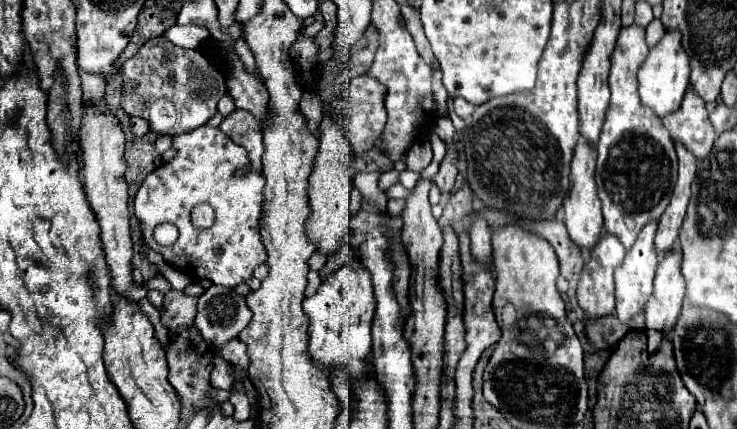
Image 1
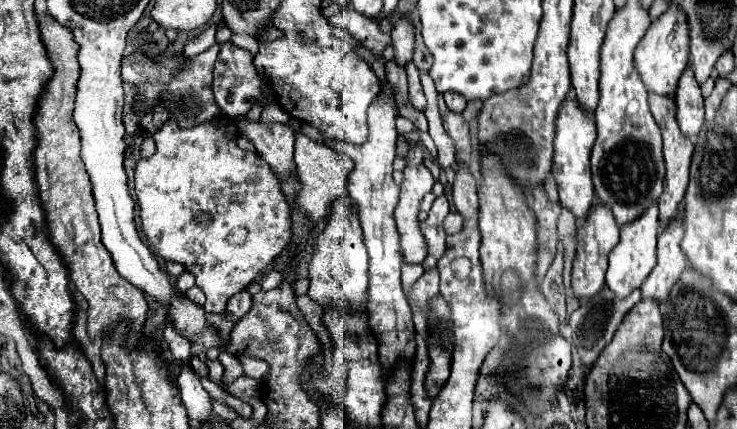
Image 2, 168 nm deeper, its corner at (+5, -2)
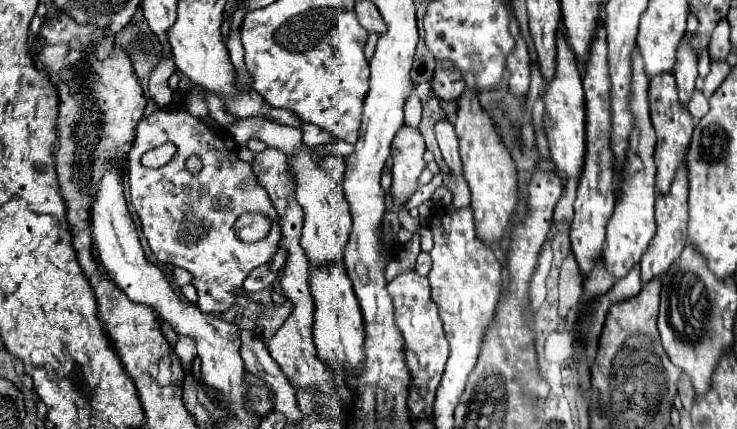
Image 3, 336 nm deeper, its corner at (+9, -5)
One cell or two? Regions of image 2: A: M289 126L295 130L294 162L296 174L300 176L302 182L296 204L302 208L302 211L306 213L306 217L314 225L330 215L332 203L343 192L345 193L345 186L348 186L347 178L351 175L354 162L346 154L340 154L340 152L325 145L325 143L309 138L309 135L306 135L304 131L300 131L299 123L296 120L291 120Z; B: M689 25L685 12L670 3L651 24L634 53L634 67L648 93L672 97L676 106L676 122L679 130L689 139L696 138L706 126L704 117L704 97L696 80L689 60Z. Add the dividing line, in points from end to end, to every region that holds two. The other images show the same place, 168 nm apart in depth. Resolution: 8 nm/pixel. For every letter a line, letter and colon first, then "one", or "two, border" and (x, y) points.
A: one
B: two, border (687, 64), (678, 79), (672, 96)

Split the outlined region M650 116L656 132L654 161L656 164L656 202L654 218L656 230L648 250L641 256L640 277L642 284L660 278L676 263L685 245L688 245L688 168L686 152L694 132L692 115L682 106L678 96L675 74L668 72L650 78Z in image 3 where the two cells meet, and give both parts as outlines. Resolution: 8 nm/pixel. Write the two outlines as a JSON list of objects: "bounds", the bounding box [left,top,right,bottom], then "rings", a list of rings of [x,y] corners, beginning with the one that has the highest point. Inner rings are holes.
[{"bounds":[649,72,694,192],"rings":[[[668,72],[650,78],[649,85],[650,116],[656,132],[654,161],[656,164],[656,192],[669,192],[678,167],[686,162],[686,152],[694,132],[692,115],[686,106],[682,106],[678,96],[675,74]]]},{"bounds":[639,162,688,284],"rings":[[[683,162],[677,169],[669,192],[656,194],[654,205],[655,236],[652,242],[649,242],[648,250],[641,256],[639,263],[642,284],[652,282],[653,278],[660,278],[661,275],[665,274],[669,267],[676,263],[685,245],[688,245],[688,185],[688,168],[686,162]]]}]

